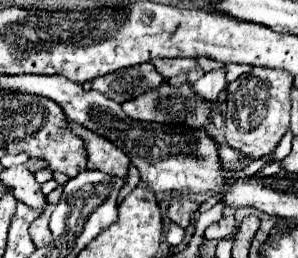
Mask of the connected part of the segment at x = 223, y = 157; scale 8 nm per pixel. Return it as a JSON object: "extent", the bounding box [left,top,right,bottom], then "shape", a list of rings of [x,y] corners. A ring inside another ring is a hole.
{"extent":[218,146,244,169],"shape":[[[220,146],[218,149],[220,161],[223,165],[232,169],[233,164],[239,163],[244,159],[243,154],[229,146]]]}

